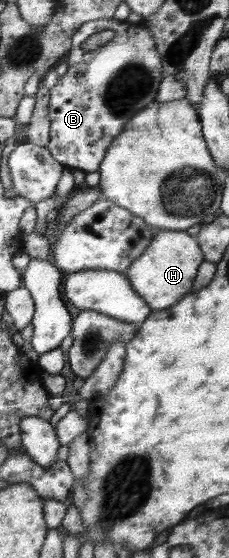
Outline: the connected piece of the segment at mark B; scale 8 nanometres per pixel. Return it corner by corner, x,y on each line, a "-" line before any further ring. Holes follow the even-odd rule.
100,19
88,21
75,34
71,53
68,53
68,70
58,83
49,89
49,113
50,117
50,142
46,145
52,157
68,165
74,171
97,172
108,148
111,147
118,133
122,133
124,123
134,117
140,109
155,101
159,95
160,84
163,83
163,61
162,55
157,50
155,38
144,25
143,21
137,24
128,23
126,20
-
104,30
116,32
113,39
96,51
83,51
82,43
88,37

